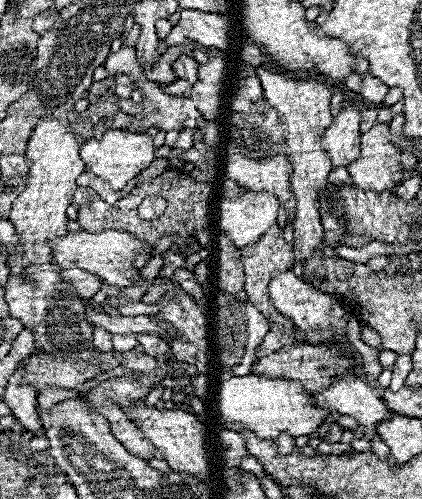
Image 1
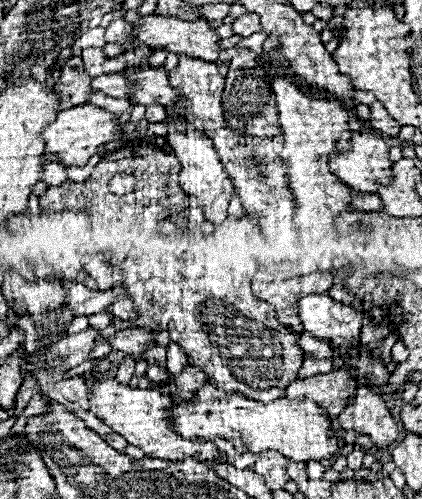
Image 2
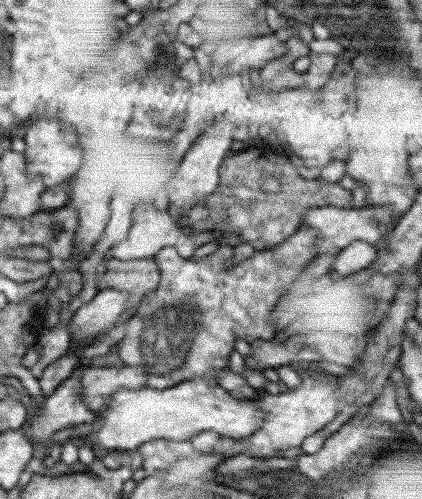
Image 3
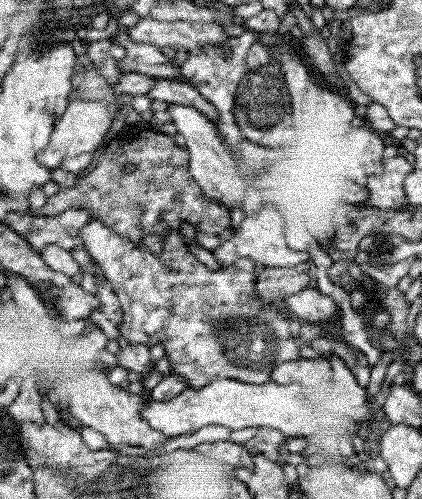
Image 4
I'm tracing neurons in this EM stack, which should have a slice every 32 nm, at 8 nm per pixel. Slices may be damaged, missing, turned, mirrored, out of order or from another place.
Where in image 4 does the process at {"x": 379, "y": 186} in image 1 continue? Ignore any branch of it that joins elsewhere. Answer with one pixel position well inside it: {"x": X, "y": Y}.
{"x": 387, "y": 192}

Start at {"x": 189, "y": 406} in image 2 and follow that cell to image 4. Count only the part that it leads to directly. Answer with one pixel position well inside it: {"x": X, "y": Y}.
{"x": 261, "y": 404}

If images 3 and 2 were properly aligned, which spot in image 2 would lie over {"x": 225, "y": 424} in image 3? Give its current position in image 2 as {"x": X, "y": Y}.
{"x": 203, "y": 429}

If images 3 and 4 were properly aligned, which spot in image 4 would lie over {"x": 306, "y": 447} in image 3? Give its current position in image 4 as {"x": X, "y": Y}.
{"x": 102, "y": 444}

